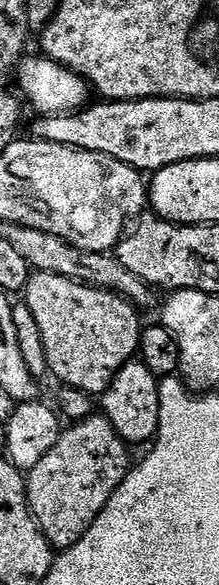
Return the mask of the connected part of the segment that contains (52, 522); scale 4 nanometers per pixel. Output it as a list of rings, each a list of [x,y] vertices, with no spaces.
[[[89,417],[67,426],[56,445],[48,449],[48,457],[43,457],[40,465],[36,465],[25,476],[26,501],[30,504],[30,511],[50,546],[58,553],[76,545],[76,541],[80,541],[84,533],[88,533],[88,529],[94,524],[104,505],[108,505],[112,493],[116,493],[132,466],[132,458],[126,452],[128,444],[117,435],[116,429],[105,417],[96,418]]]

